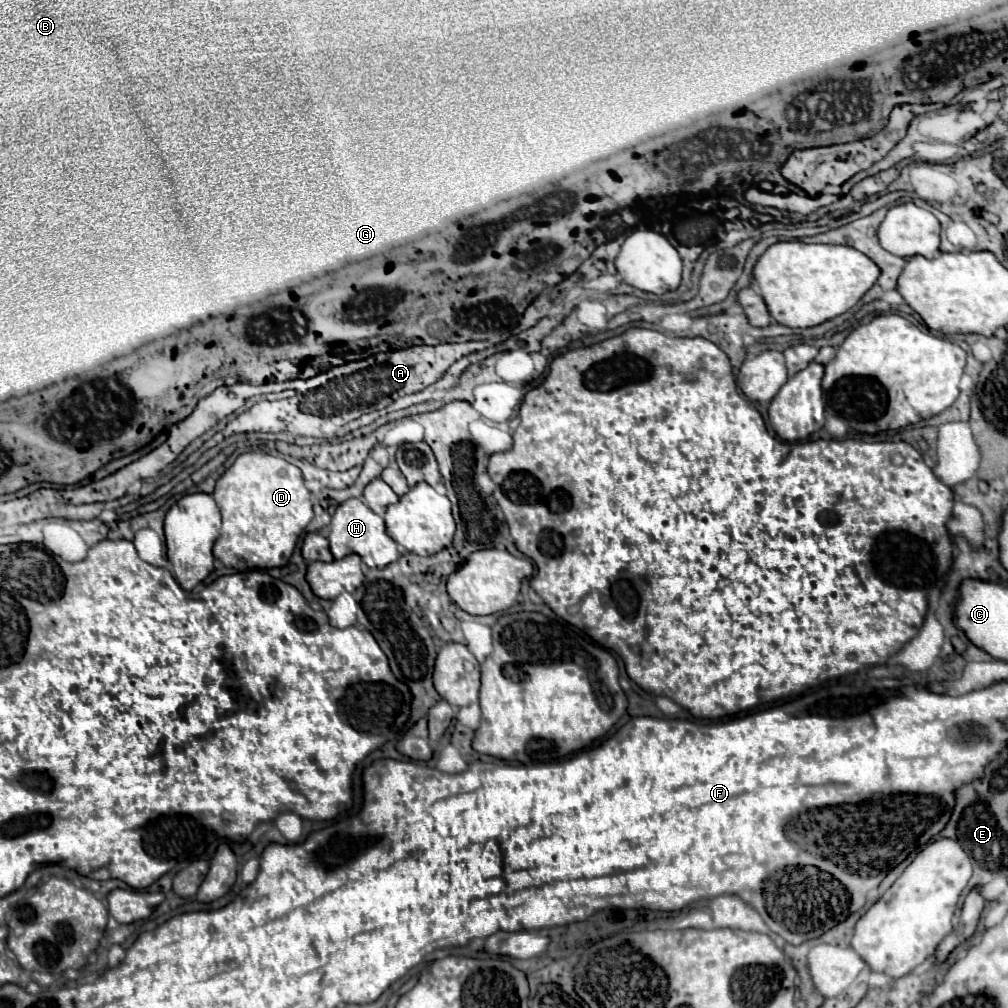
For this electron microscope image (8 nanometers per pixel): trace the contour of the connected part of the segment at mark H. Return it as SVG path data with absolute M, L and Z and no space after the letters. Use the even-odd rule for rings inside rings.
M350 498L336 508L330 522L328 540L330 540L330 552L334 554L334 558L344 558L346 554L352 552L352 554L358 554L362 562L368 564L370 568L384 568L400 558L396 542L386 536L384 518L374 514L360 498Z

